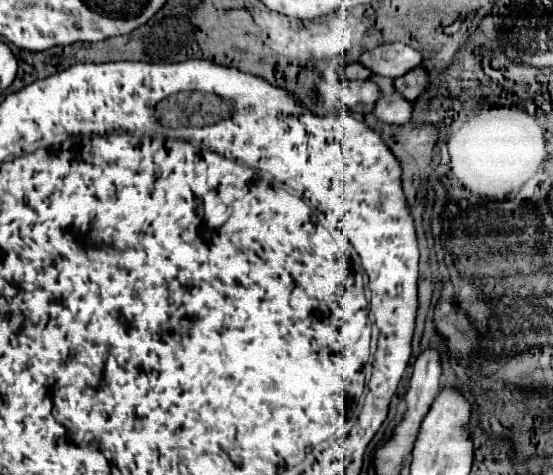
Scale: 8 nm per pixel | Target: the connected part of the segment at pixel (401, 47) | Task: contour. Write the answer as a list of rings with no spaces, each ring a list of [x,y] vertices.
[[[385,43],[373,51],[365,51],[359,59],[365,67],[371,67],[375,75],[399,77],[423,63],[423,55],[405,43]]]

